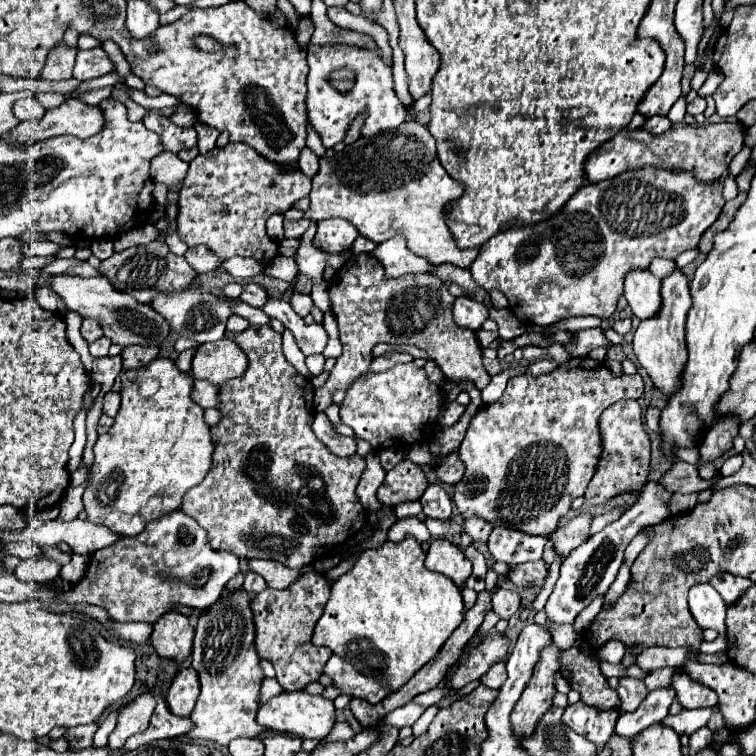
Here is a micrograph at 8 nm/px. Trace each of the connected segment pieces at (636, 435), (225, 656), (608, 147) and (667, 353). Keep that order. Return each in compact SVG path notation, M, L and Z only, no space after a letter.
M619 400L611 404L599 418L601 432L601 460L597 464L595 476L591 478L585 500L593 506L609 502L621 494L639 494L647 484L649 462L651 462L651 442L641 422L641 406L637 400Z
M237 590L221 596L201 618L195 630L191 666L199 672L201 694L191 712L193 728L185 734L189 740L207 740L227 746L235 738L255 738L265 728L255 720L259 710L259 688L263 672L255 652L255 624L249 608L249 594Z
M719 122L719 124L701 124L701 126L687 126L687 124L673 124L663 134L647 132L645 128L623 128L615 138L607 144L597 148L587 162L587 178L589 182L601 182L607 178L615 178L627 170L655 166L677 172L693 172L693 176L707 184L721 176L725 176L733 156L743 146L743 132L745 126L737 122Z
M675 268L669 276L661 280L661 308L655 316L641 320L639 328L633 336L633 350L639 358L639 364L647 370L653 384L665 392L665 396L671 396L677 390L681 368L687 360L687 348L685 348L685 318L691 306L691 294L689 294L689 282L687 276Z

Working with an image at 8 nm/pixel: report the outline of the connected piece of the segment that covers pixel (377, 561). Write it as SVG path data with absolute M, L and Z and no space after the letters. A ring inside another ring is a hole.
M407 536L403 542L387 540L381 548L365 550L355 566L333 584L325 612L315 624L313 644L331 648L333 654L353 664L363 676L387 686L391 692L399 690L417 670L435 658L465 614L461 588L447 576L429 572L423 562L425 552L413 536Z

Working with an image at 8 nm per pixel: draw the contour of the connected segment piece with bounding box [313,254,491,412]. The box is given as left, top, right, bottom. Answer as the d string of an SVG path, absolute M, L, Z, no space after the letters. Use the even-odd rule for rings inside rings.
M359 254L339 268L337 276L329 284L329 298L331 310L339 322L343 354L337 358L337 364L329 372L327 382L315 390L313 406L317 412L323 412L329 404L333 404L333 394L337 390L349 390L369 372L369 364L373 360L371 350L379 342L411 344L425 350L439 366L443 376L451 382L471 382L479 390L491 382L491 376L481 362L477 332L459 328L453 322L451 306L455 298L447 292L447 286L437 280L437 276L423 272L387 278L375 258L369 257L367 261L365 254Z

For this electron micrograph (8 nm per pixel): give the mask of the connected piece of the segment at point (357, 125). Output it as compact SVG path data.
M359 114L359 116L349 124L349 130L347 130L345 138L343 138L343 144L353 144L353 142L361 136L361 128L363 128L363 124L365 124L365 118L367 118L365 114Z

